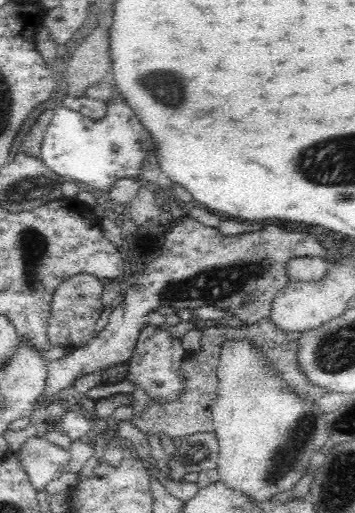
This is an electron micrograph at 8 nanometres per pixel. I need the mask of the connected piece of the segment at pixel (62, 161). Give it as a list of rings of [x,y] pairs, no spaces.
[[[114,91],[106,104],[107,114],[97,121],[83,116],[76,107],[58,105],[53,109],[53,117],[41,143],[41,160],[49,169],[95,194],[109,194],[119,179],[142,175],[145,157],[155,151],[153,136],[149,137],[149,131],[139,122],[131,107],[125,104],[119,92]]]

